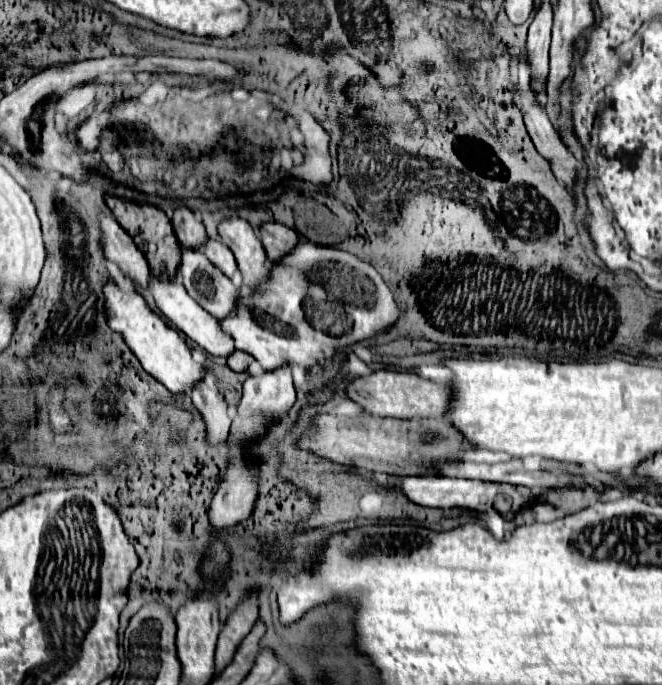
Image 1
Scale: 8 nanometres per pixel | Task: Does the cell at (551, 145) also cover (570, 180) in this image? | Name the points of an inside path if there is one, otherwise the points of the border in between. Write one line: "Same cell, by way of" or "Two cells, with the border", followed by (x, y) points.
Same cell, by way of (566, 177)

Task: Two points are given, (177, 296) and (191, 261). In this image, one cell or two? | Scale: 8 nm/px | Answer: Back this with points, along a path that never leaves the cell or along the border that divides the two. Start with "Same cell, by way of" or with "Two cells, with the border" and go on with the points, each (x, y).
Two cells, with the border (177, 277), (182, 281), (186, 292), (206, 312), (209, 312), (214, 318), (221, 321)

